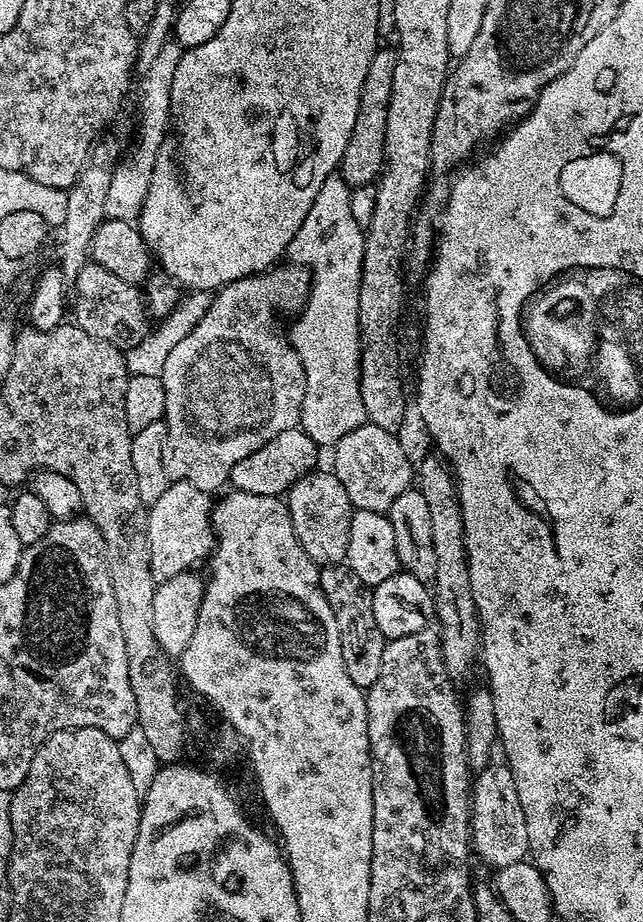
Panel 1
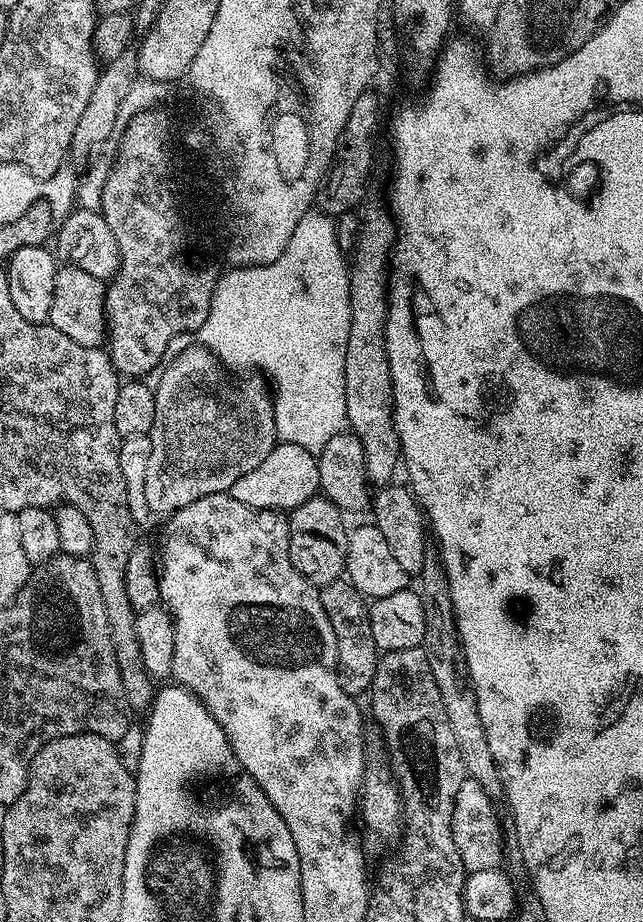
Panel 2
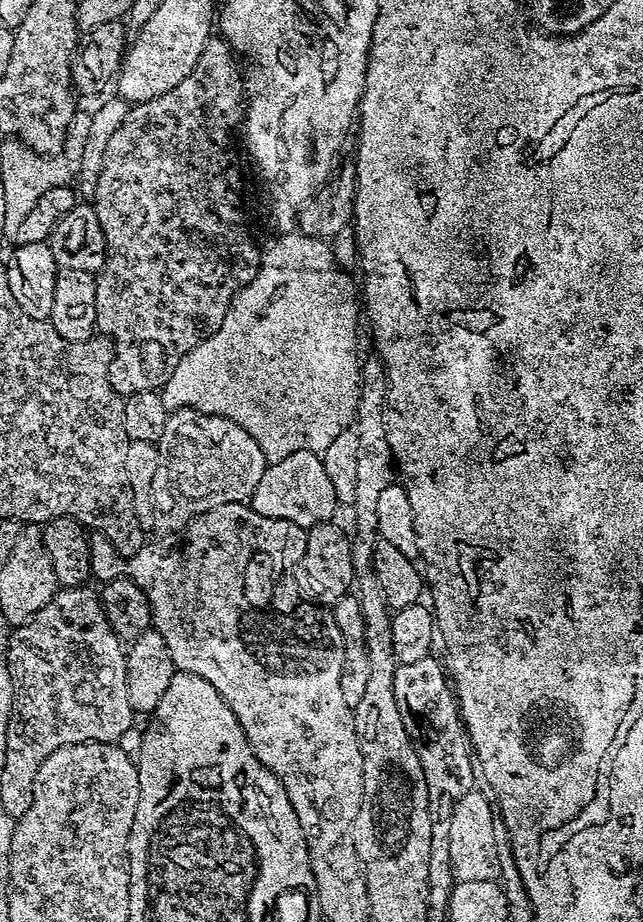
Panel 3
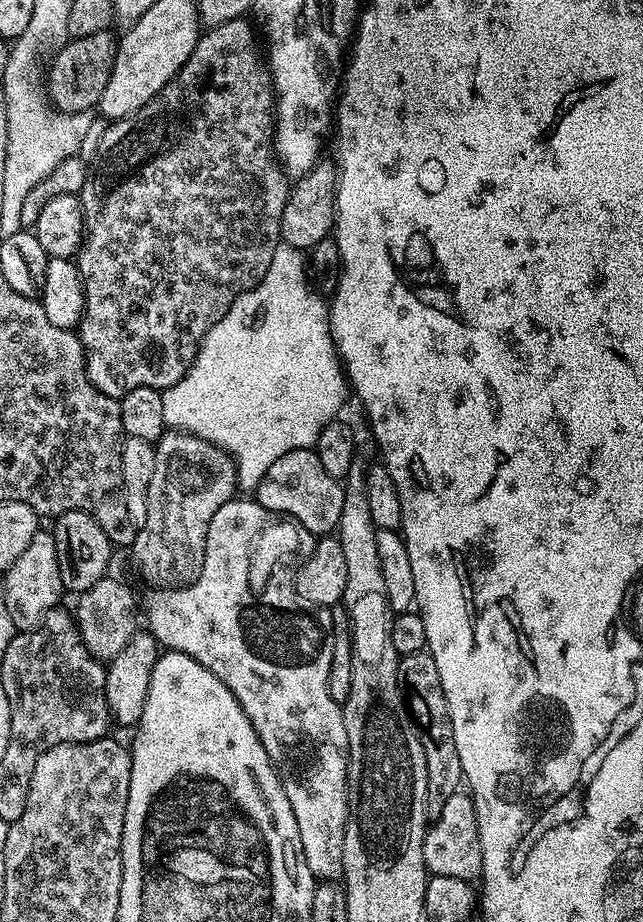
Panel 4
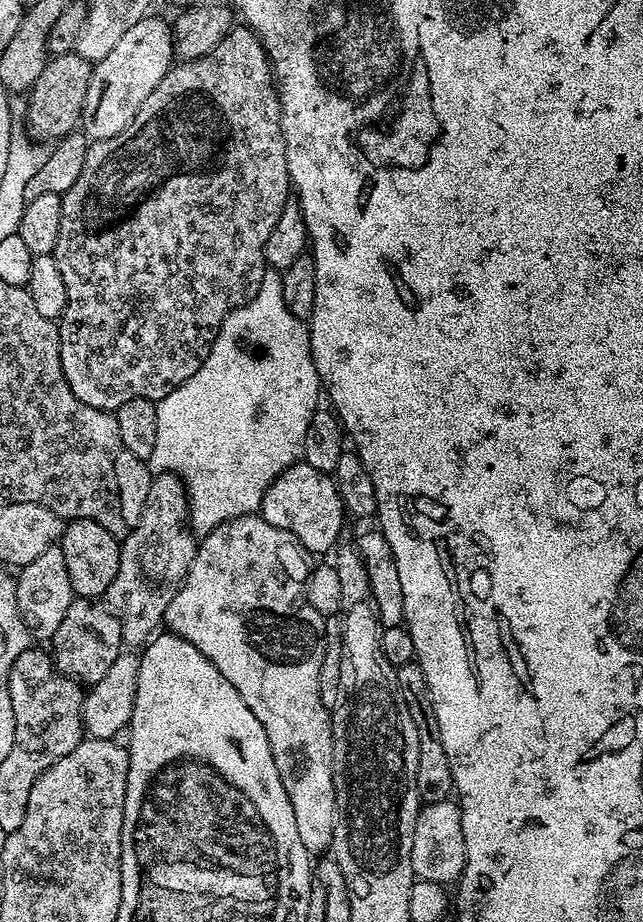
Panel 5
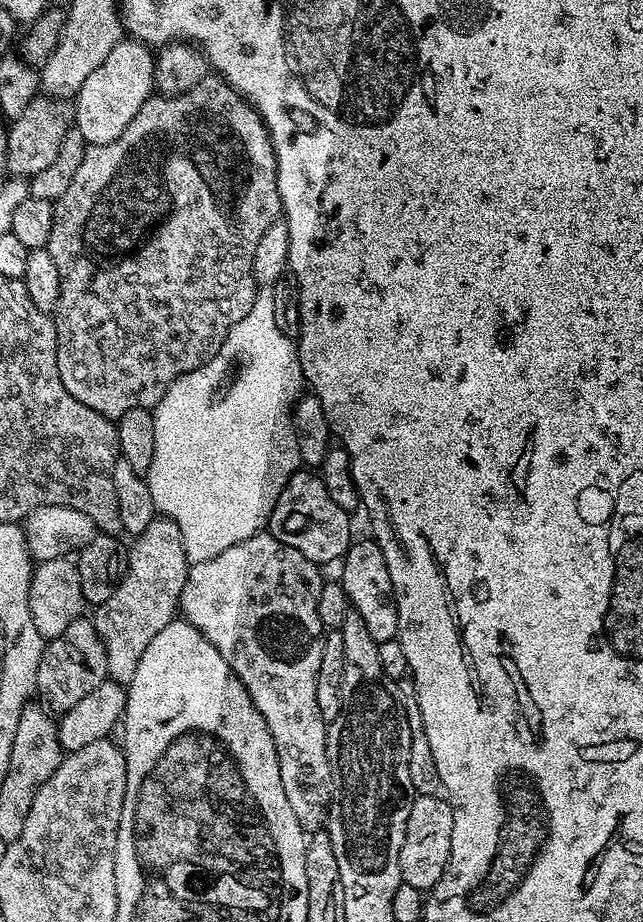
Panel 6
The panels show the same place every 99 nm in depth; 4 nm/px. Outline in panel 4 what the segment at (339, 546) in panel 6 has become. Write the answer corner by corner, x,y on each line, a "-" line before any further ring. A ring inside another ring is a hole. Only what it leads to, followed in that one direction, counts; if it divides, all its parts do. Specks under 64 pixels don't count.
299,448
282,454
282,458
266,470
254,490
254,499
267,512
289,521
297,520
306,531
313,532
313,537
320,538
337,531
344,505
344,488
337,477
326,474
315,450

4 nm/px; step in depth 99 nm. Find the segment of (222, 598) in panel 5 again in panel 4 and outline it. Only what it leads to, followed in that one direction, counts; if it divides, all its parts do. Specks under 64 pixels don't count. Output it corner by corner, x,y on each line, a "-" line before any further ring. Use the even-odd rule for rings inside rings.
225,499
221,503
220,509
208,520
208,533
204,539
204,561
199,574
196,575
191,584
186,584
183,588
162,588
151,593
153,596
148,600
148,624
146,624
146,628
147,631
151,632
152,637
156,639
157,645
161,649
169,652
181,652
190,658
194,658
202,666
206,666
206,670
210,670
210,674
219,678
230,690
230,694
234,694
234,698
242,706
246,718
250,718
266,754
271,758
273,766
276,767
276,773
280,776
282,786
286,790
286,798
290,798
290,810
294,810
294,818
298,822
298,834
302,838
302,850
306,854
306,866
310,866
312,875
316,877
317,881
336,882
344,875
344,867
340,859
342,858
344,827
348,821
348,743
346,742
346,722
344,721
343,707
330,696
330,690
328,689
331,654
329,645
326,643
326,632
324,628
323,632
310,617
303,616
298,609
284,608
278,593
264,592
261,596
256,593
260,587
268,588
271,584
281,584
282,587
288,589
293,587
292,568
284,564
277,550
282,543
289,540
292,534
287,526
289,527
281,517
267,512
263,506
256,503
255,499

